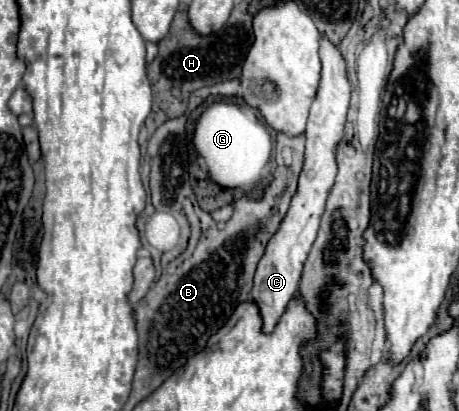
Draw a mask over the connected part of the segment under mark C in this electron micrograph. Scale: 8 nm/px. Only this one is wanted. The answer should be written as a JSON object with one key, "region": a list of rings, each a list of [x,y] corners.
{"region":[[[321,36],[321,48],[319,48],[319,58],[321,58],[321,82],[317,96],[311,104],[311,114],[307,120],[307,148],[305,148],[305,166],[299,176],[299,190],[291,200],[289,212],[285,214],[281,228],[277,234],[271,238],[267,244],[265,256],[261,258],[257,272],[255,272],[255,284],[253,284],[253,294],[251,300],[259,306],[259,314],[263,320],[263,334],[271,334],[283,316],[287,304],[291,298],[297,294],[301,270],[305,264],[305,258],[311,250],[311,244],[317,238],[319,230],[319,220],[325,210],[325,200],[329,194],[329,188],[335,182],[335,150],[337,144],[343,138],[343,126],[345,126],[345,116],[347,116],[347,106],[349,106],[349,80],[347,80],[347,68],[345,68],[345,58],[341,50],[327,38]]]}

